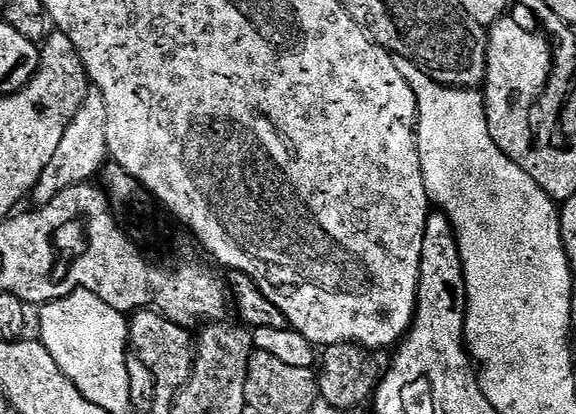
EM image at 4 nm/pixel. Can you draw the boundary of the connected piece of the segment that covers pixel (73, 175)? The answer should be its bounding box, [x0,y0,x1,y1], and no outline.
[32,89,108,206]

